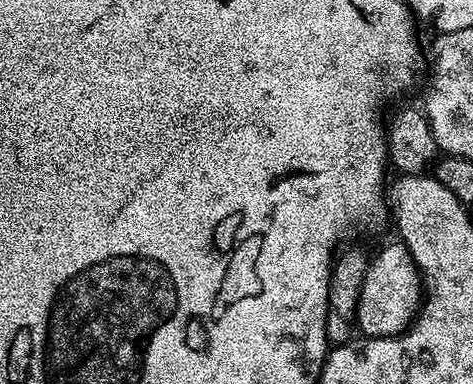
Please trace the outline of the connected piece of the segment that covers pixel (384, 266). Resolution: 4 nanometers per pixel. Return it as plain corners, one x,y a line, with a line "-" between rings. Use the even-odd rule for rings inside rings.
389,243
377,256
369,259
369,268
363,277
363,289
359,293
355,324
362,336
382,339
392,335
404,335
417,317
423,302
421,273
405,244

